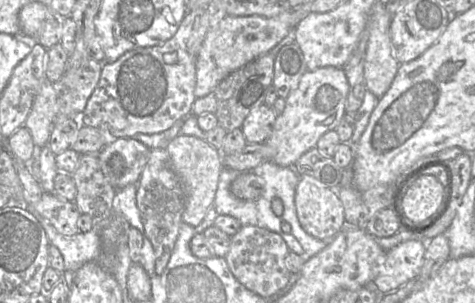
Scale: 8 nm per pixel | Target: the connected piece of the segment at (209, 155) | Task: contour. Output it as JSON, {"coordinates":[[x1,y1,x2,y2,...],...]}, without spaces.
{"coordinates":[[179,134,166,143,165,148,170,157,170,165,181,181,185,191,185,208,183,222,198,226,204,219,214,199,218,187,219,176,223,168,223,155,212,147,205,139]]}

